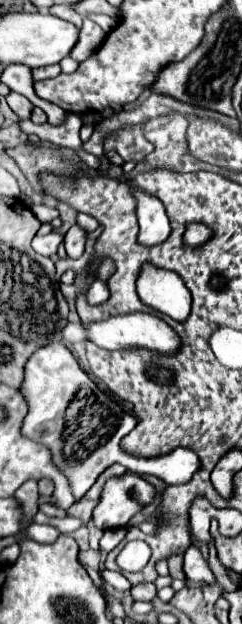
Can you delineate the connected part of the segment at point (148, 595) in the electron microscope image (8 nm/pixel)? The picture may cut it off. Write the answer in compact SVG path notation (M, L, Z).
M138 584L134 588L130 588L132 598L134 600L144 600L144 602L152 602L156 598L156 586L154 584Z

